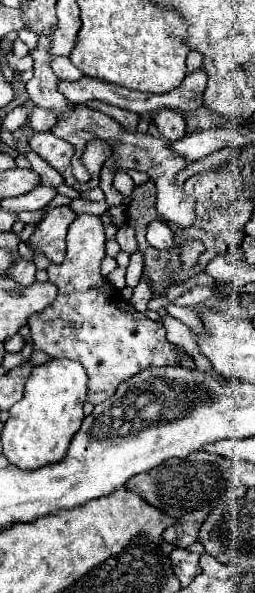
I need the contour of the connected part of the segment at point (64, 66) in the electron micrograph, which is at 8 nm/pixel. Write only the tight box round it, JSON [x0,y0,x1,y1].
[51,57,83,81]

